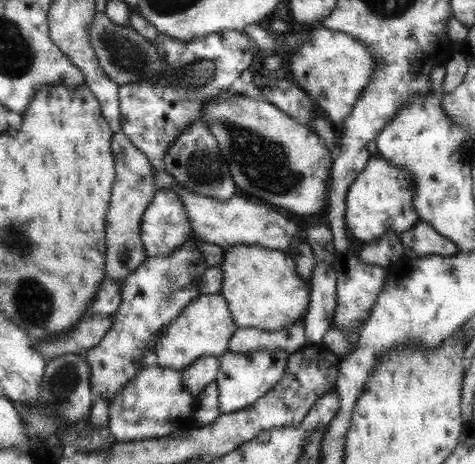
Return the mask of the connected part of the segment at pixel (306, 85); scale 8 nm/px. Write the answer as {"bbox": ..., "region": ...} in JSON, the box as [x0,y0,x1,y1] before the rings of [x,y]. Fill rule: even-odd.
{"bbox":[288,25,376,123],"region":[[[321,25],[310,28],[308,37],[288,58],[294,80],[314,100],[320,112],[334,123],[342,122],[352,113],[356,101],[376,73],[376,58],[364,42]]]}

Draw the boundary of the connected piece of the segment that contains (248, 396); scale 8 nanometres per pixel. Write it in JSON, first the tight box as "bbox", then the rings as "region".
{"bbox":[215,350,289,415],"region":[[[260,350],[247,354],[227,351],[219,358],[218,374],[215,380],[219,392],[220,415],[242,410],[262,398],[272,386],[276,386],[286,372],[289,353],[283,350]]]}

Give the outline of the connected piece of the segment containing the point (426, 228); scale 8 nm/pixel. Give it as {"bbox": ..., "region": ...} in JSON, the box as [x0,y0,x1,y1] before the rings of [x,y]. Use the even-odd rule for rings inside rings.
{"bbox":[400,220,458,258],"region":[[[419,220],[410,230],[400,233],[406,257],[420,258],[432,254],[454,256],[458,250],[454,242],[436,232],[430,224]]]}

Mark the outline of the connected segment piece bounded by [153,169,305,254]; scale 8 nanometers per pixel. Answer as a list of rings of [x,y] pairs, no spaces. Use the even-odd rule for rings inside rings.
[[[153,169],[154,184],[156,191],[170,188],[180,194],[180,200],[184,202],[184,210],[188,214],[193,234],[196,234],[201,241],[216,244],[218,246],[229,246],[244,243],[246,245],[260,245],[264,248],[292,253],[292,245],[296,245],[298,237],[305,234],[301,225],[296,224],[288,217],[284,217],[278,211],[271,209],[264,204],[245,195],[236,194],[228,200],[218,200],[194,193],[188,187],[180,185],[178,181],[166,169]]]

